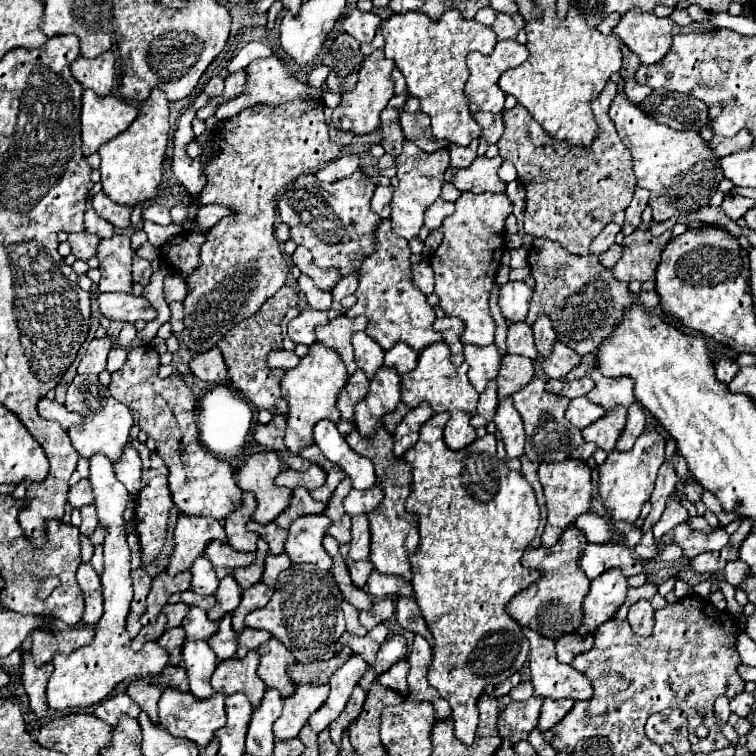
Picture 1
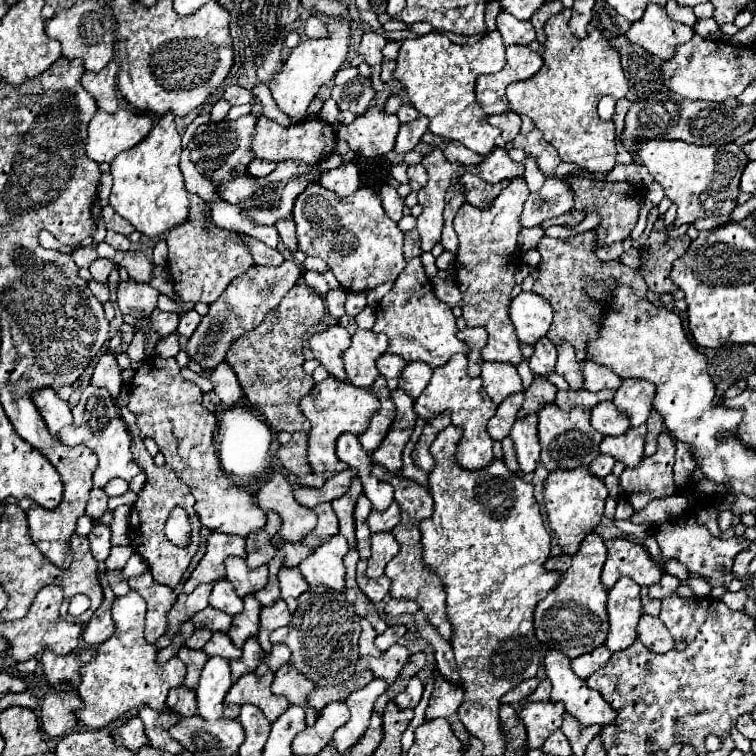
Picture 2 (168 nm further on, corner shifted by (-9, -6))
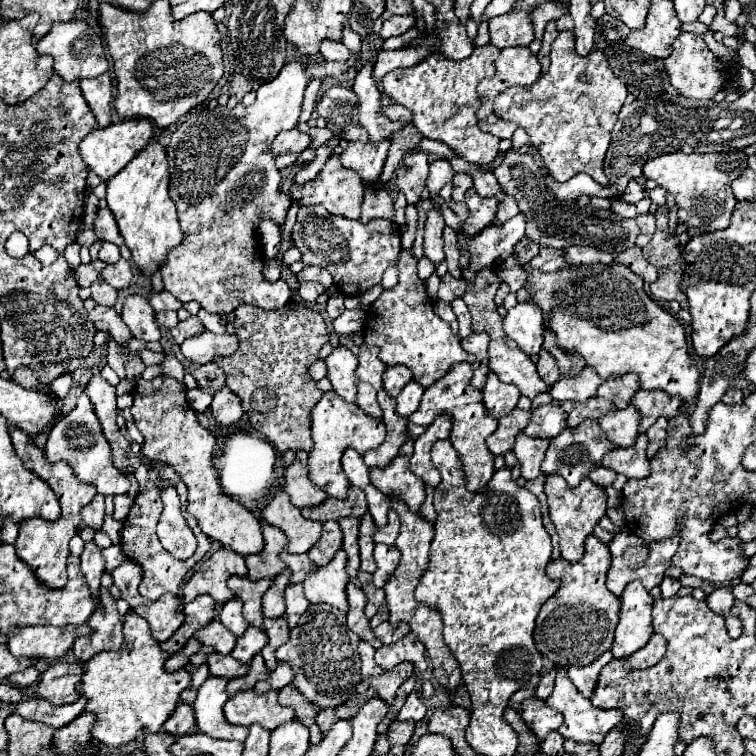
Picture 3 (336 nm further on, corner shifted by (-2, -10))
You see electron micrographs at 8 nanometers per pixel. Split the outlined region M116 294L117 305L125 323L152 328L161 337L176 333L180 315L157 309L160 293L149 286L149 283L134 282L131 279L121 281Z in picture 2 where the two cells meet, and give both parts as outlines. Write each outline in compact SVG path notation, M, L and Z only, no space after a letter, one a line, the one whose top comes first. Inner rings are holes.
M121 281L117 290L117 305L123 315L131 315L135 319L150 319L153 310L157 309L157 301L160 293L149 286L149 283Z
M153 310L150 319L135 319L131 315L123 315L123 320L129 325L136 325L142 328L152 328L161 337L169 336L177 331L178 319L180 315L176 312Z

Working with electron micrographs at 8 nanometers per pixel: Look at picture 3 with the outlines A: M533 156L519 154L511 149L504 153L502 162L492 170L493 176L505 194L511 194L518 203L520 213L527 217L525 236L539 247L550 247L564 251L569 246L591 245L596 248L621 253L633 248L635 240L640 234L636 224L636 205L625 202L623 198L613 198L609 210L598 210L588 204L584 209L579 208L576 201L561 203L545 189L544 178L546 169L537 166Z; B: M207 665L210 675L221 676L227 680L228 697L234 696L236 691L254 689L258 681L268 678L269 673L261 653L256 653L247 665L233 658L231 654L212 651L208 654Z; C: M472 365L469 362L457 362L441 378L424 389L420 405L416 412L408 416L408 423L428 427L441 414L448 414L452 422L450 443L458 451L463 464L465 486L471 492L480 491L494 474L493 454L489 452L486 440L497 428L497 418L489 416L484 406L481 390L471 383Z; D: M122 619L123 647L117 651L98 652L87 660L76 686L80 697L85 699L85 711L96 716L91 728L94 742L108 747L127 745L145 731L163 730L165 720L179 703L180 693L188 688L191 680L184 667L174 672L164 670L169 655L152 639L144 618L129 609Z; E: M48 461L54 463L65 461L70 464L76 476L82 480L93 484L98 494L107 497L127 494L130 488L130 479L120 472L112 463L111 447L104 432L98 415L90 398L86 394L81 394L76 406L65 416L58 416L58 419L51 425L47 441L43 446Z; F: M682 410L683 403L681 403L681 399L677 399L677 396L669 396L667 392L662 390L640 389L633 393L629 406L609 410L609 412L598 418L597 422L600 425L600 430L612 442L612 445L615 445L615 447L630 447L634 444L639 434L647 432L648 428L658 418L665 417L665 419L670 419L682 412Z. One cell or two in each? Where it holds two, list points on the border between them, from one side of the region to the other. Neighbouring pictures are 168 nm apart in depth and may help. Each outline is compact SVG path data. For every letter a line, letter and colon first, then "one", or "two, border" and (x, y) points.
A: two, border (609, 210), (616, 215), (634, 219)
B: two, border (247, 665), (247, 671), (243, 675), (232, 676), (227, 680)
C: one
D: one
E: one
F: two, border (630, 405), (640, 414), (637, 426), (639, 433)

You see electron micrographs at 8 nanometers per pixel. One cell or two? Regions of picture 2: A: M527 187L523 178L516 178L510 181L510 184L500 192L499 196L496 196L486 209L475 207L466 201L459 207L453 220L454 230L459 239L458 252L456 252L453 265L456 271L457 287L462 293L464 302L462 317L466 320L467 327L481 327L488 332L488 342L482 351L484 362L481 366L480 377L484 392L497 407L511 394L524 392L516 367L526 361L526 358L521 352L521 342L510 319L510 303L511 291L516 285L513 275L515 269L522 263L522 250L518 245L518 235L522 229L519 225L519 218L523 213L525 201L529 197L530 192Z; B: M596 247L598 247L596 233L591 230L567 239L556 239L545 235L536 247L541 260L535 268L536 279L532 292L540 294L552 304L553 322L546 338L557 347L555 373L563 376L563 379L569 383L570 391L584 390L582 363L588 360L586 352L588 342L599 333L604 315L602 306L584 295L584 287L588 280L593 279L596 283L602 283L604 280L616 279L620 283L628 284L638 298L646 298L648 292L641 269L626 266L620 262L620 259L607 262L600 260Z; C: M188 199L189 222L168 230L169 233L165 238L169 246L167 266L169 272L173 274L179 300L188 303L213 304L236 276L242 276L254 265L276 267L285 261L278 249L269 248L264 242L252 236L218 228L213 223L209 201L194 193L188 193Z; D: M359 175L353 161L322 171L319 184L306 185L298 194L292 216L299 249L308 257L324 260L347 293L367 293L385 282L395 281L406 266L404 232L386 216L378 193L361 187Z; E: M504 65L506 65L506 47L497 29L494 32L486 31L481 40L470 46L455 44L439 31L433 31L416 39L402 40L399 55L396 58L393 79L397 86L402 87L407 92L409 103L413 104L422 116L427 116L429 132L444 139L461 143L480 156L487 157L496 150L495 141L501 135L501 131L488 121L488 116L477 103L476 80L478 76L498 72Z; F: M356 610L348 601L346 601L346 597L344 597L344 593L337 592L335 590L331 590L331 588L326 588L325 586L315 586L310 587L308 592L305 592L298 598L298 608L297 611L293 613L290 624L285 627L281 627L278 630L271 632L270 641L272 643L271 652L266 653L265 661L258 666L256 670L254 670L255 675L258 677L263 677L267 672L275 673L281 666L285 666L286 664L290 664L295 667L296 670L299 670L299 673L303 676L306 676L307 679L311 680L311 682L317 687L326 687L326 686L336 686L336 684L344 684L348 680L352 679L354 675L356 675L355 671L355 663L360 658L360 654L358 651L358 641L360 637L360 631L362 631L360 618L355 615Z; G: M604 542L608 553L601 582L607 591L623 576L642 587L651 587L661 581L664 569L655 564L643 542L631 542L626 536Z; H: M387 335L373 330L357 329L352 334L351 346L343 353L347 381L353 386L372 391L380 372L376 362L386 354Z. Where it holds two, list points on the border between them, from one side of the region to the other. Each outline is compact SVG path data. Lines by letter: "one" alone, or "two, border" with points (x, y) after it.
A: two, border (484, 362), (498, 361), (510, 363), (515, 367)
B: two, border (556, 346), (561, 341), (566, 341), (574, 349), (575, 356), (582, 362)
C: two, border (242, 235), (241, 241), (250, 252), (255, 264)
D: two, border (318, 184), (330, 189), (341, 197), (349, 195), (360, 187)
E: one
F: two, border (272, 644), (282, 643), (289, 650), (290, 662)
G: one
H: one

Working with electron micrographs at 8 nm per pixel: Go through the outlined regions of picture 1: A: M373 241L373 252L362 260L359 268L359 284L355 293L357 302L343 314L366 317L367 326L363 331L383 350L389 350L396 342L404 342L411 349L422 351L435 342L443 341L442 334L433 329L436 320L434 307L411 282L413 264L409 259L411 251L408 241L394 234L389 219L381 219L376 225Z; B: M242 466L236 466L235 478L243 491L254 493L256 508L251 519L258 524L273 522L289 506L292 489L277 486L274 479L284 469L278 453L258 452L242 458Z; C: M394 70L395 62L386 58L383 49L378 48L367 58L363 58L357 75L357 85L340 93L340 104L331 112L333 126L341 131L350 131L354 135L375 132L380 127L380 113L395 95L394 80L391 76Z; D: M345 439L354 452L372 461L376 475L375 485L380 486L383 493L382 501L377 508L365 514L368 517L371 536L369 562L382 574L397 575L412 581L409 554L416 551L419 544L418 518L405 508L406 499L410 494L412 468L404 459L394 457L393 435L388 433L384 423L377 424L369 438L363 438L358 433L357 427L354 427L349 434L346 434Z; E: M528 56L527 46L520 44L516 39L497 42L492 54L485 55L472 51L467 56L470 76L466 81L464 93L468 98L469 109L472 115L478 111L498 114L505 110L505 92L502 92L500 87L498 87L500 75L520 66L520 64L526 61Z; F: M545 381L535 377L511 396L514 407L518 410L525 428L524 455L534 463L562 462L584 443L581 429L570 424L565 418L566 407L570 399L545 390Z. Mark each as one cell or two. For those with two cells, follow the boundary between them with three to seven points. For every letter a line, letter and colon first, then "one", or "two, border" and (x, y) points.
A: one
B: one
C: one
D: one
E: one
F: one

